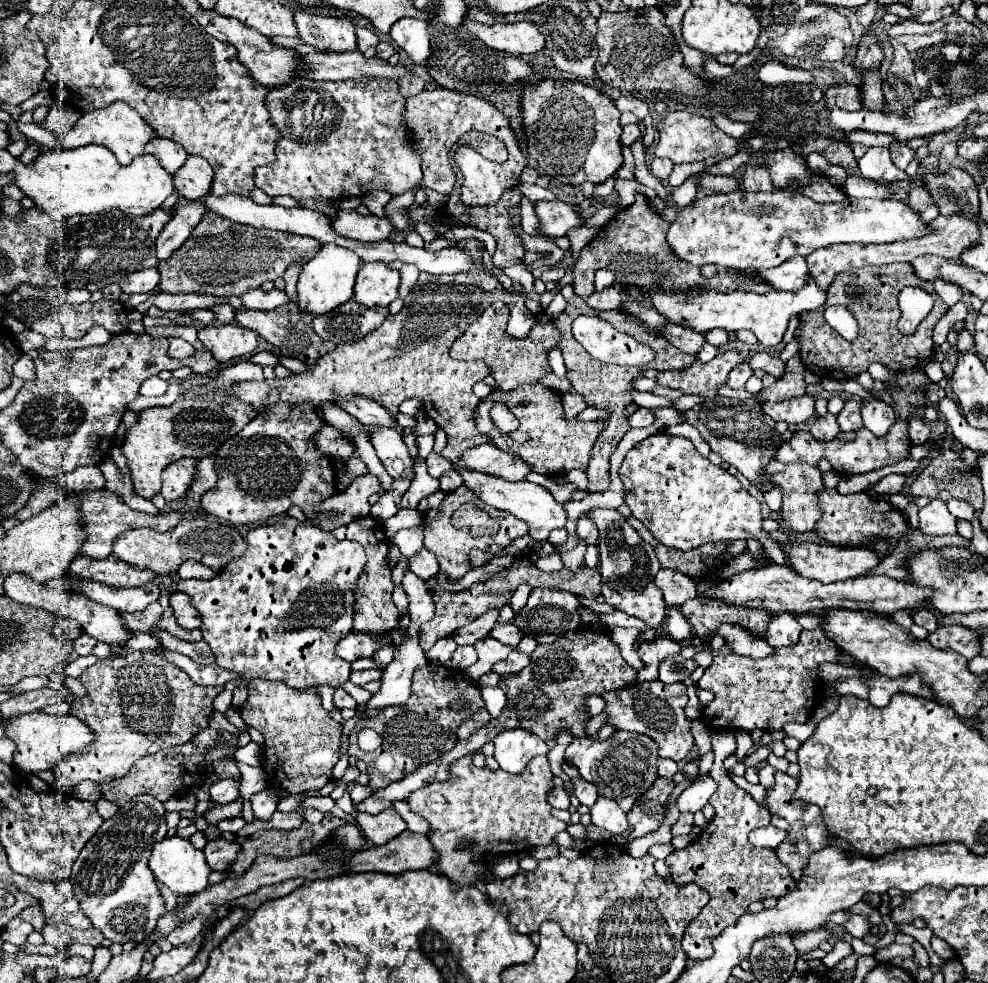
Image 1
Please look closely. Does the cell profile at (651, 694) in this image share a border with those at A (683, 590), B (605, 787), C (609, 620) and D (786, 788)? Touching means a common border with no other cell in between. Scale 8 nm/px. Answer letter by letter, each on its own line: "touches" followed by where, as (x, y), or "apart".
A: apart
B: touches (646, 735)
C: apart
D: apart

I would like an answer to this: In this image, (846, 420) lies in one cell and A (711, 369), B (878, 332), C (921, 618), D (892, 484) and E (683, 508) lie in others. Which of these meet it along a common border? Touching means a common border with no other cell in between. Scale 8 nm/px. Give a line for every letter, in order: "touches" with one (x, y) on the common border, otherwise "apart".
A: apart
B: apart
C: apart
D: apart
E: apart

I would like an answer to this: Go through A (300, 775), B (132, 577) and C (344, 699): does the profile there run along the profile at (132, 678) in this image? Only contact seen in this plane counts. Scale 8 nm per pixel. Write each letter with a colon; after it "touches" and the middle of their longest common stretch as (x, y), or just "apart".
A: apart
B: apart
C: apart

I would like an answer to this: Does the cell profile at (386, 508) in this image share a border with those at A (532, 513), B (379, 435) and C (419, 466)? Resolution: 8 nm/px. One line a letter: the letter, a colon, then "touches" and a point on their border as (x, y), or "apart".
A: apart
B: touches (402, 478)
C: touches (405, 491)

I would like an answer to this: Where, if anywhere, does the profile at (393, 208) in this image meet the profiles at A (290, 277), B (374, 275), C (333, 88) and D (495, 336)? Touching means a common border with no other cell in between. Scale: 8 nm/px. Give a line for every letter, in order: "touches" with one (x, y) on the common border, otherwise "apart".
A: apart
B: apart
C: touches (403, 193)
D: apart

